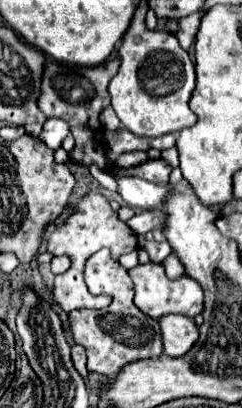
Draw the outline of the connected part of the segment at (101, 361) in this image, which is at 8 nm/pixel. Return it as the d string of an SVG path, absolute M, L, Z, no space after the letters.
M100 249L86 261L84 277L88 289L112 297L112 303L104 309L76 309L70 313L70 331L74 341L84 345L88 353L88 371L100 373L104 377L116 377L130 361L150 359L162 355L162 335L158 321L146 317L132 301L132 285L128 271L112 259L110 251Z

